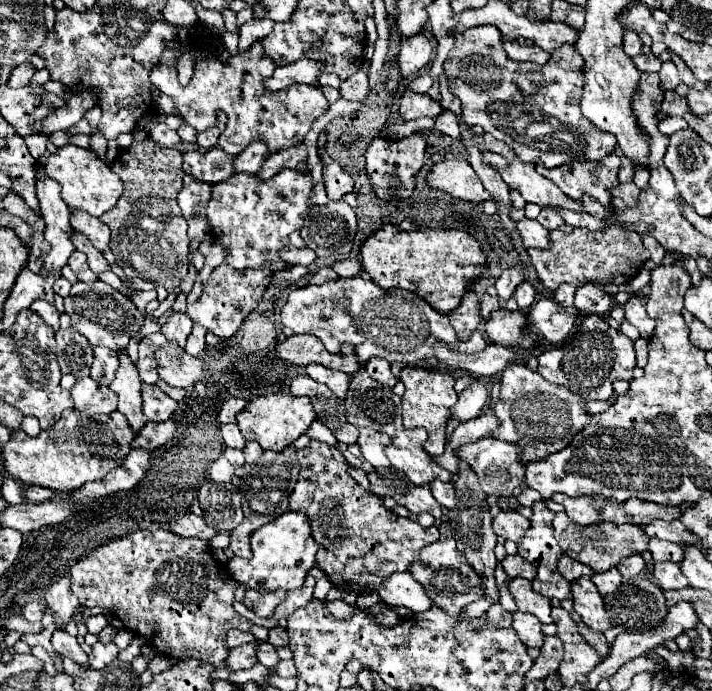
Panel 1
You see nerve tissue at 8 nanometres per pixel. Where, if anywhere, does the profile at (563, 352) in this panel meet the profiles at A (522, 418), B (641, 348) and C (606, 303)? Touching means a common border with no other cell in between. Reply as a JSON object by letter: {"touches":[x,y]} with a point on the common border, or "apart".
{"A":{"touches":[570,389]},"B":{"touches":[635,353]},"C":{"touches":[593,314]}}

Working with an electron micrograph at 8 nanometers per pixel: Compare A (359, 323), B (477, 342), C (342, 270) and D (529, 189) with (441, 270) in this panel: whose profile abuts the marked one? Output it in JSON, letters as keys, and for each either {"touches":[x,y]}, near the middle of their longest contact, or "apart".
{"A":{"touches":[406,290]},"B":"apart","C":{"touches":[361,266]},"D":"apart"}

